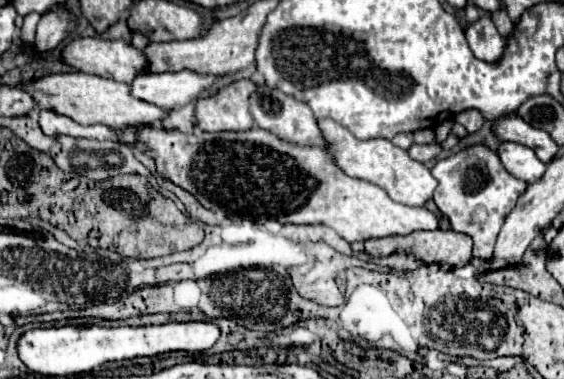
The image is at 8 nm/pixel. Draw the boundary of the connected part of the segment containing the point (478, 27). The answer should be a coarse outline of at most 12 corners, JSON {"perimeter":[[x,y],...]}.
{"perimeter":[[489,16],[469,24],[469,48],[479,60],[501,58],[505,40]]}

